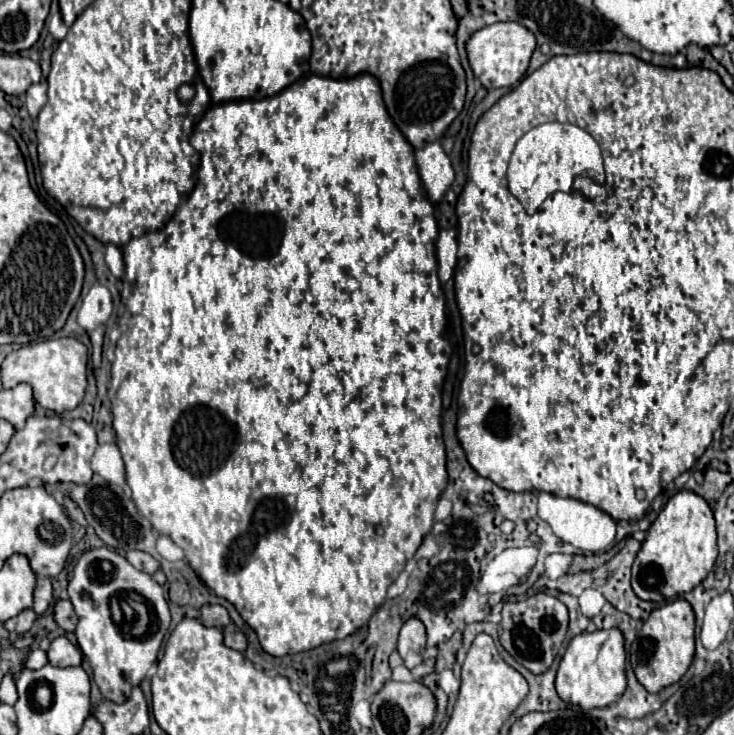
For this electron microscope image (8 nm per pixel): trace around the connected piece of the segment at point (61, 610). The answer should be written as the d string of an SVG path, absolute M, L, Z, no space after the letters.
M57 600L53 606L53 618L57 622L57 626L61 626L65 632L73 632L75 630L75 612L69 600Z

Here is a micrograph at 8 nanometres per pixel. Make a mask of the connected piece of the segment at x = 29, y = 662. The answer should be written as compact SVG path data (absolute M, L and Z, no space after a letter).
M39 648L29 650L29 652L27 652L27 658L25 658L23 664L25 664L27 668L41 668L41 666L47 664L47 654L45 654L43 650L39 650Z

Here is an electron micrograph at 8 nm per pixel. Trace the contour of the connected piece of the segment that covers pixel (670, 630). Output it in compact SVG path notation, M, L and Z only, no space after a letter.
M677 598L661 608L655 608L637 632L635 642L629 648L629 662L637 680L647 692L659 692L675 684L689 668L695 654L695 614L687 600Z

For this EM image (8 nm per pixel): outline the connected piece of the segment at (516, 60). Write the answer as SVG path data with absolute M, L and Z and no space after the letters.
M497 22L491 26L483 26L467 40L467 60L473 76L485 88L501 88L517 84L529 66L529 58L535 50L535 36L517 22Z

